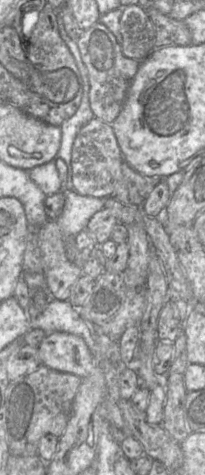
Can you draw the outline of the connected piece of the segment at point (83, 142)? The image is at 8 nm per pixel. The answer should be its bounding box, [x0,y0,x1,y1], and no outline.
[72,117,123,198]

